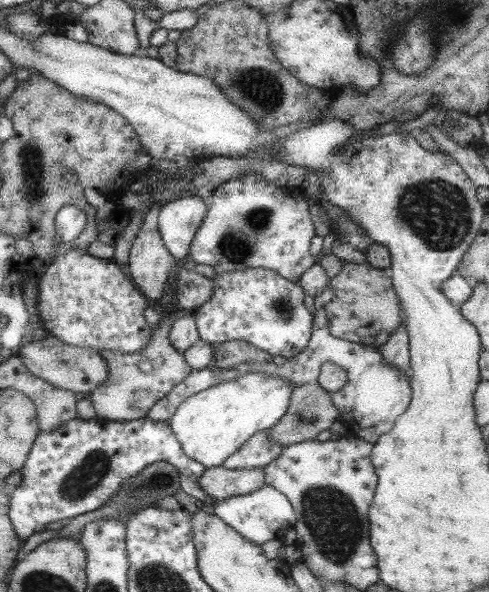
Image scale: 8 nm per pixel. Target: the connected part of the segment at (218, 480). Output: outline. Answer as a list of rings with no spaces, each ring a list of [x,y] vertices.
[[[225,467],[206,468],[200,477],[200,488],[204,492],[200,494],[207,499],[224,500],[237,495],[248,495],[260,490],[265,483],[265,471],[262,468],[233,470]]]

